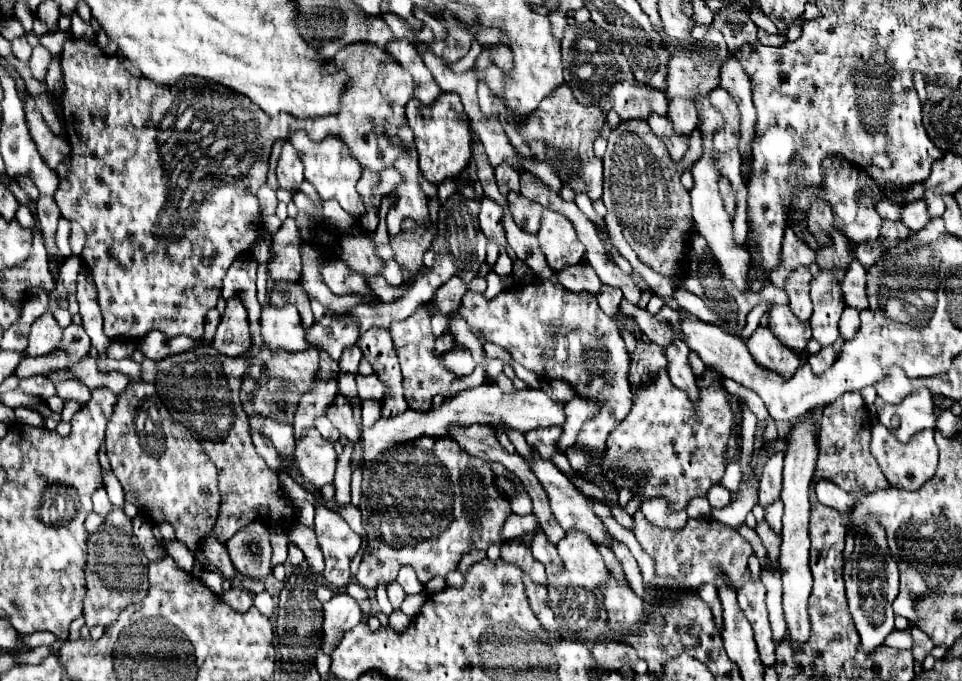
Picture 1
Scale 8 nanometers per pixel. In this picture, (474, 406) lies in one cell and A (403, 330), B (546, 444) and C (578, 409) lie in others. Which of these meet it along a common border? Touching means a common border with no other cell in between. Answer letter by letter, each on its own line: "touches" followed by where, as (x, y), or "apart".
A: touches (418, 411)
B: touches (542, 427)
C: touches (564, 416)

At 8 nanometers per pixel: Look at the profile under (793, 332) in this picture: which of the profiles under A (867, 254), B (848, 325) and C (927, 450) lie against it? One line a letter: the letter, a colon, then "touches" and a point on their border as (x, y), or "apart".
A: apart
B: apart
C: apart

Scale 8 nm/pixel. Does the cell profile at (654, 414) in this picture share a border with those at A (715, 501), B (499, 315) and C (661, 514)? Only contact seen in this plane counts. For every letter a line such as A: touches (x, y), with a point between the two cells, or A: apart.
A: touches (710, 487)
B: touches (617, 425)
C: touches (664, 499)

